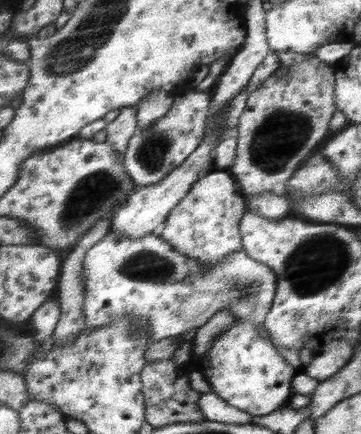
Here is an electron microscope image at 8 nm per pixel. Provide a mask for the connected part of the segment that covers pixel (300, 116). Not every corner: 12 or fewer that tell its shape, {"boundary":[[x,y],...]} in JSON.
{"boundary":[[282,63],[239,117],[229,173],[279,190],[325,141],[336,75]]}

